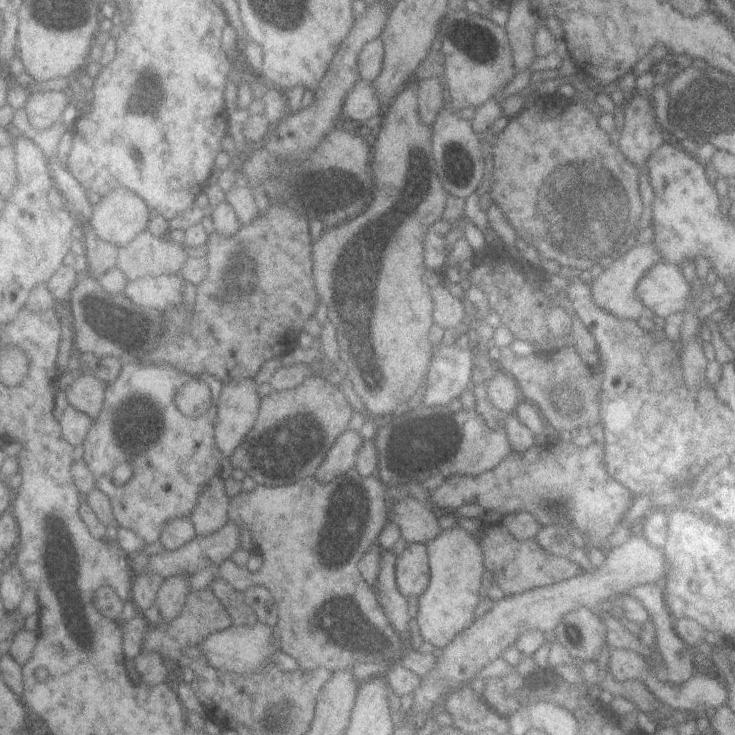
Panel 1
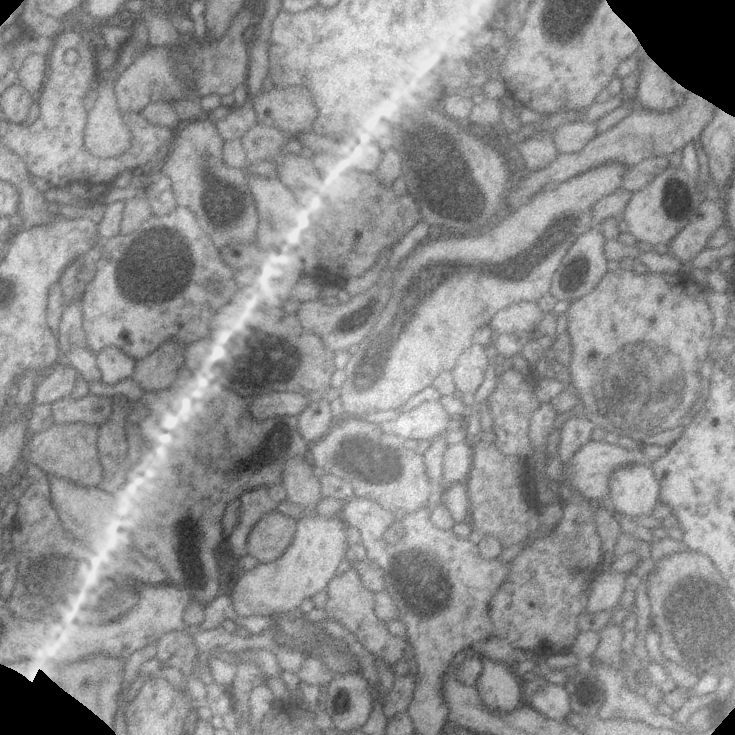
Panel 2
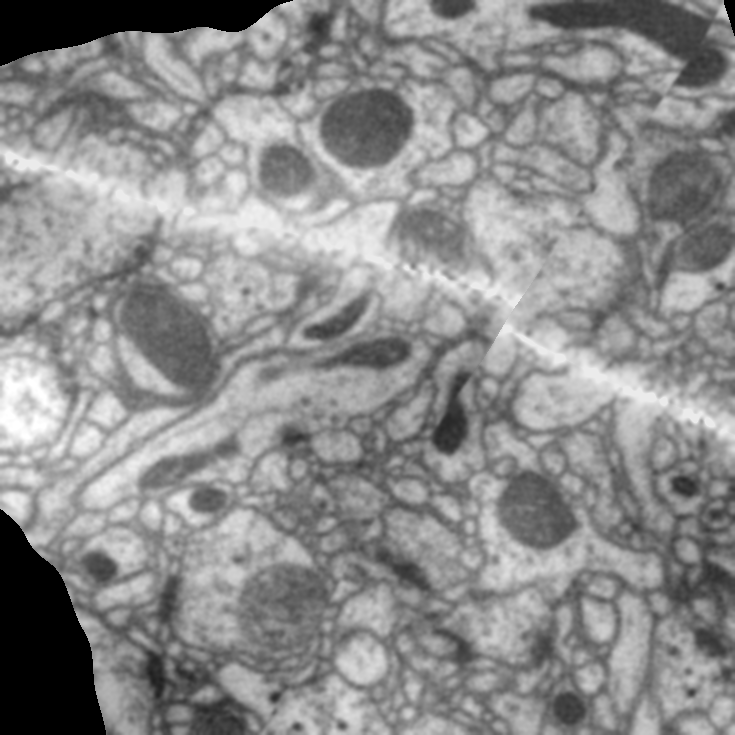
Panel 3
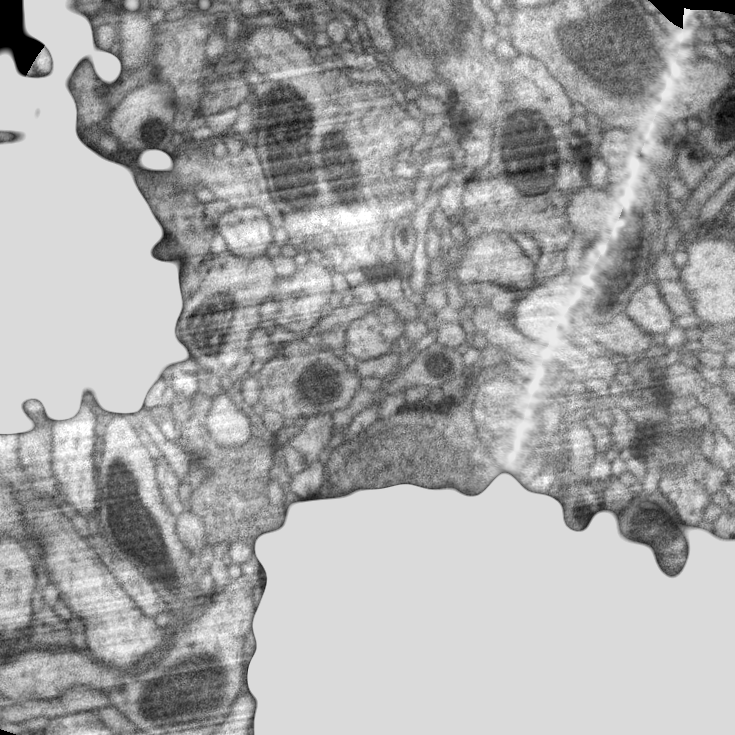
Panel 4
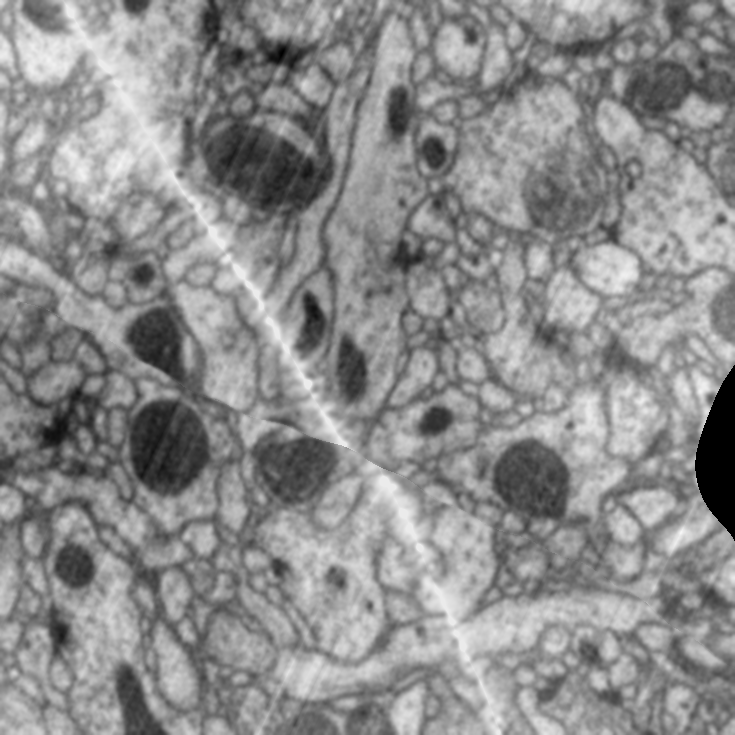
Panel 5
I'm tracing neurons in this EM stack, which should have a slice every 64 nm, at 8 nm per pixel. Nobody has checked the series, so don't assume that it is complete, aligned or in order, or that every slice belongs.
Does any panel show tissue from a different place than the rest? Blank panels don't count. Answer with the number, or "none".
4

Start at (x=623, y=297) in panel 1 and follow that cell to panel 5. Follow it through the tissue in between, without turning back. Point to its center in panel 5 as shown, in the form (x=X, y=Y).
(x=567, y=307)

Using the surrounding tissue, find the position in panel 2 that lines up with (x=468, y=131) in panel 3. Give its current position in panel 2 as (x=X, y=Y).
(x=117, y=362)

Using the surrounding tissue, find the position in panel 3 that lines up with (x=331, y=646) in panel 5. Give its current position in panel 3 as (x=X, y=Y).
(x=595, y=245)

